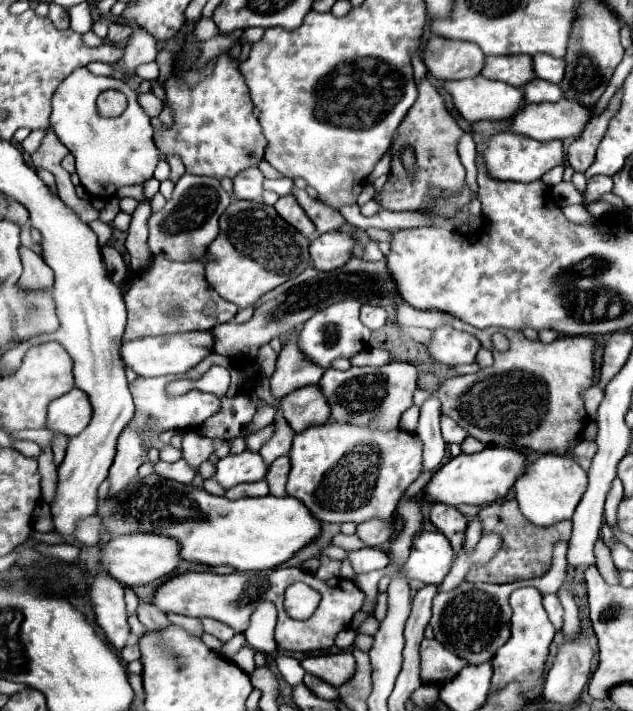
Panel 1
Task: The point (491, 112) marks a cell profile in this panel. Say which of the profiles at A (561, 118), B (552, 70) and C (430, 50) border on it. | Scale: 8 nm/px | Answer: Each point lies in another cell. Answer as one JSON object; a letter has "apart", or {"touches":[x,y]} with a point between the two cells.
{"A":{"touches":[517,112]},"B":"apart","C":{"touches":[462,79]}}

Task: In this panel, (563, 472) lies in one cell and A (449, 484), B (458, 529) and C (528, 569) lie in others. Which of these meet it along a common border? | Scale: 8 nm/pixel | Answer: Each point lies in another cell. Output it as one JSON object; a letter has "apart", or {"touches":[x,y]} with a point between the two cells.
{"A":{"touches":[519,476]},"B":"apart","C":{"touches":[534,523]}}

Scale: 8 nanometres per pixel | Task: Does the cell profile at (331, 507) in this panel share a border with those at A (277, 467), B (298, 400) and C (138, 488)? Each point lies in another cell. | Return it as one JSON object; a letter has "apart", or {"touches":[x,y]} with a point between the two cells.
{"A":{"touches":[287,474]},"B":{"touches":[312,425]},"C":{"touches":[306,507]}}

